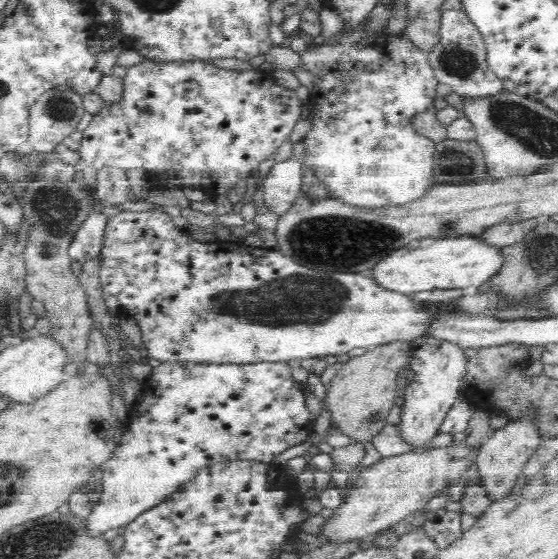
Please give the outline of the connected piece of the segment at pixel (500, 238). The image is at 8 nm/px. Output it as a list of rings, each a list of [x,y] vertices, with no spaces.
[[[528,219],[518,222],[501,222],[489,226],[477,238],[480,238],[482,243],[486,243],[496,248],[502,248],[508,244],[514,244],[518,240],[524,238],[524,234],[534,228],[539,222],[539,219]]]

